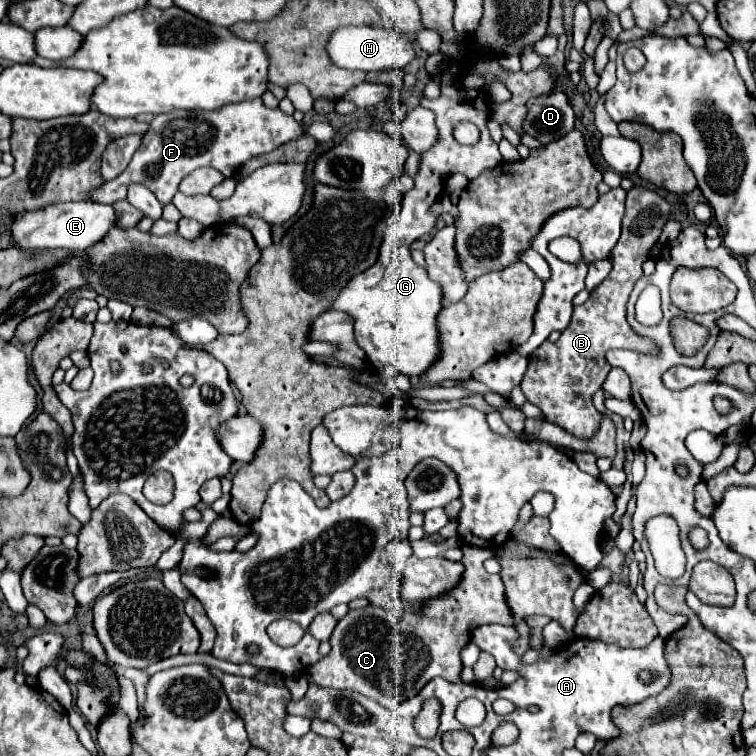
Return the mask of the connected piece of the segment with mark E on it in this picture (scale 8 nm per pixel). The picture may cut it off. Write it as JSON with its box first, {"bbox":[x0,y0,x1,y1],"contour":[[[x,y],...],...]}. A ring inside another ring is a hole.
{"bbox":[11,202,117,254],"contour":[[[61,202],[45,206],[39,212],[27,212],[23,216],[15,216],[11,234],[15,246],[21,246],[27,254],[37,248],[87,250],[93,244],[101,242],[113,226],[117,226],[117,216],[111,206],[97,202]]]}

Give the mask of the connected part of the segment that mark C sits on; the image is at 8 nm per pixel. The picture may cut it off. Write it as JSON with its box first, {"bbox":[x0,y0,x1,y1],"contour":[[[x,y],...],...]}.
{"bbox":[303,546,515,706],"contour":[[[463,546],[463,564],[465,572],[455,590],[451,590],[447,596],[441,596],[439,600],[431,600],[431,604],[417,604],[421,608],[421,614],[395,614],[395,612],[383,612],[381,608],[367,606],[361,610],[349,610],[349,614],[337,622],[333,634],[331,634],[331,652],[317,664],[303,670],[305,678],[315,684],[323,684],[329,688],[347,688],[355,690],[381,706],[395,706],[401,704],[413,696],[417,696],[431,678],[443,676],[451,682],[461,682],[461,658],[459,652],[467,644],[471,630],[483,624],[503,624],[515,628],[515,618],[511,608],[507,606],[505,598],[505,584],[499,574],[489,574],[483,568],[485,558],[491,558],[493,552],[479,546]]]}

